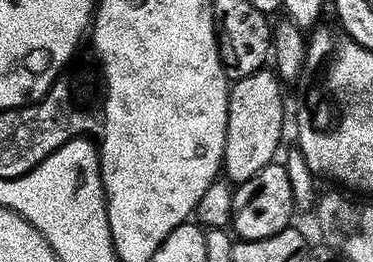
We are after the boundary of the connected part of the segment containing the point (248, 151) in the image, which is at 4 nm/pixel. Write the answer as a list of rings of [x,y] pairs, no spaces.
[[[263,68],[237,79],[228,96],[228,128],[224,136],[224,156],[221,173],[231,184],[247,182],[269,162],[279,157],[278,145],[282,142],[282,121],[286,110],[282,107],[283,83],[273,69]]]

